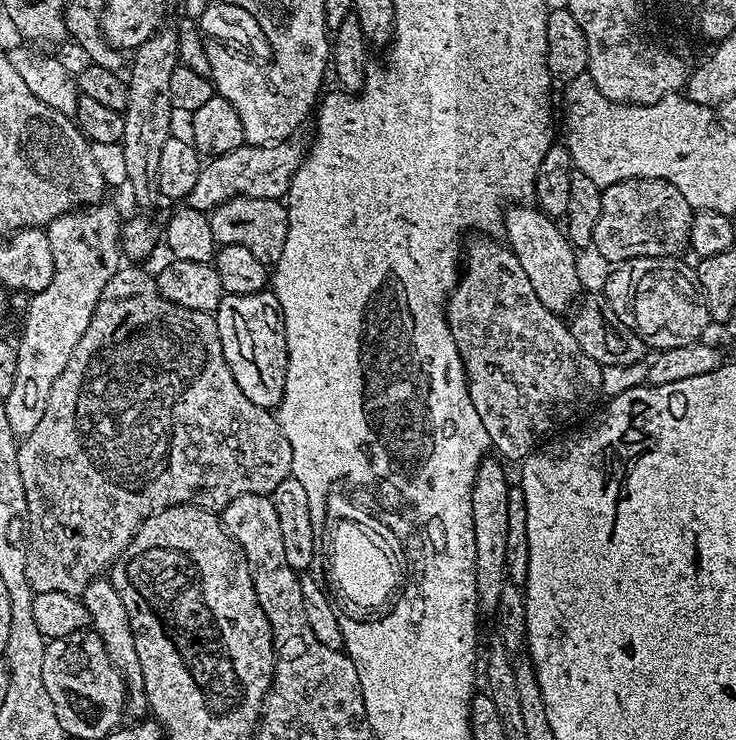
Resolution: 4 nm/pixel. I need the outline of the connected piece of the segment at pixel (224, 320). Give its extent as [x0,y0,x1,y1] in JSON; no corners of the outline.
[214,290,288,409]

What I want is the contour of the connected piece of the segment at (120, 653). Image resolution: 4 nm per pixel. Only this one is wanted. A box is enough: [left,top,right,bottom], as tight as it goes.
[82,578,150,718]

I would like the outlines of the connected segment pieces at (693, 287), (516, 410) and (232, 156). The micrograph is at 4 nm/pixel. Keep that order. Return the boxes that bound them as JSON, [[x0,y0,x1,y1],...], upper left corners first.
[[602,256,710,350],[446,238,603,462],[186,138,306,213]]

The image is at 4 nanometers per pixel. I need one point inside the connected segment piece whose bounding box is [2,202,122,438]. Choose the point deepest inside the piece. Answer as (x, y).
(86, 243)

